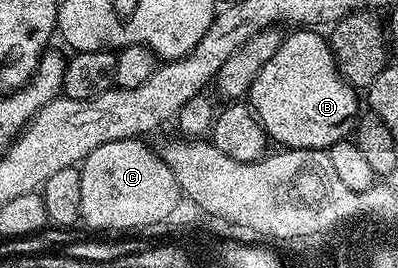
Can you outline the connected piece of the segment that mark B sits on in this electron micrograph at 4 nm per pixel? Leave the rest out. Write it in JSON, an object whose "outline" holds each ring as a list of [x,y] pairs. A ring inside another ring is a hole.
{"outline":[[[298,27],[287,32],[282,38],[280,51],[264,63],[260,75],[256,75],[256,83],[252,83],[248,94],[248,105],[258,116],[262,129],[266,132],[275,146],[287,149],[324,149],[338,141],[347,140],[353,134],[354,127],[358,123],[360,108],[358,109],[358,97],[353,85],[349,85],[342,72],[338,70],[338,64],[334,58],[334,52],[330,49],[329,40],[322,37],[321,32],[310,27]]]}

